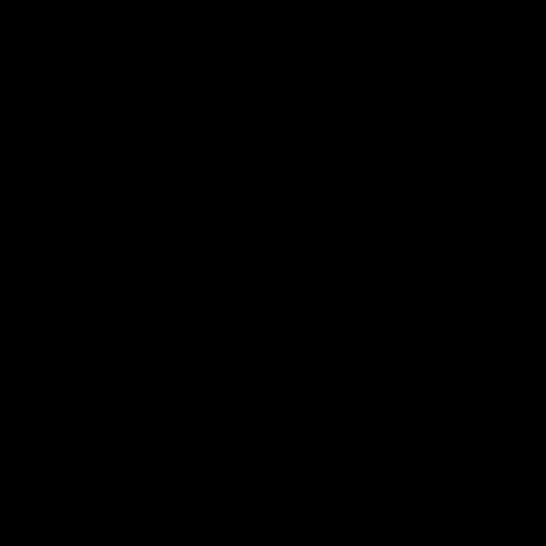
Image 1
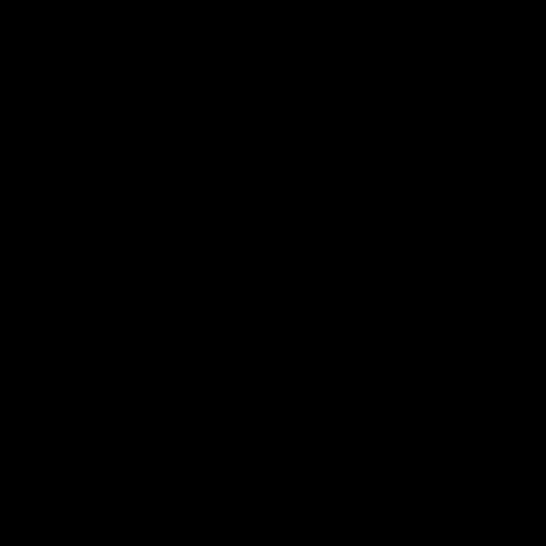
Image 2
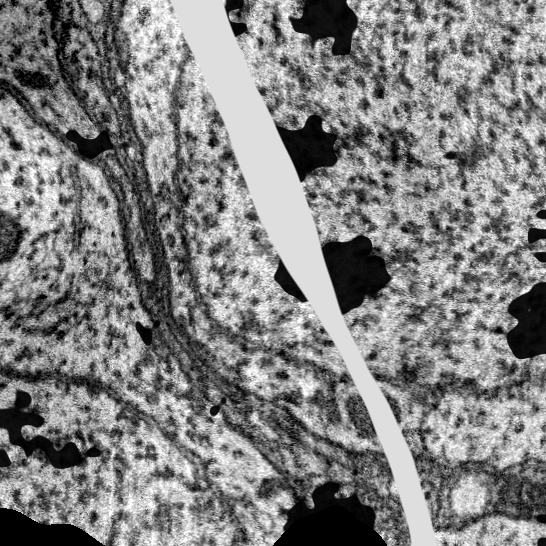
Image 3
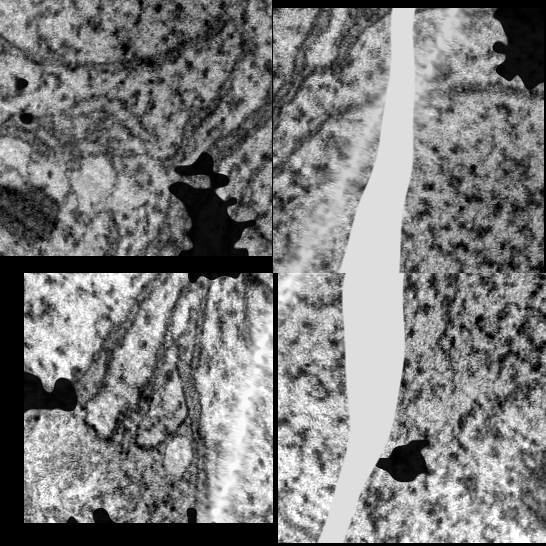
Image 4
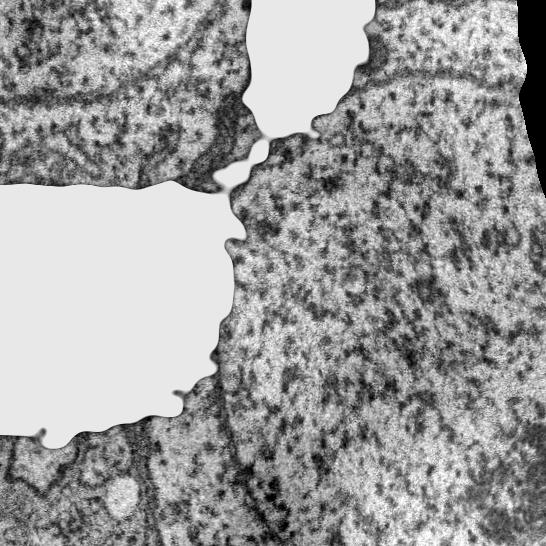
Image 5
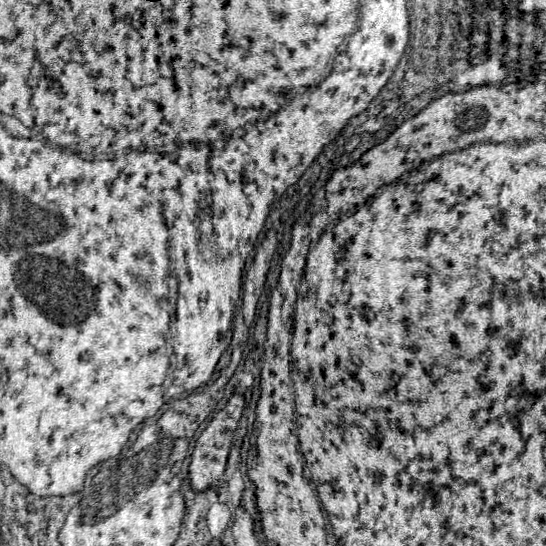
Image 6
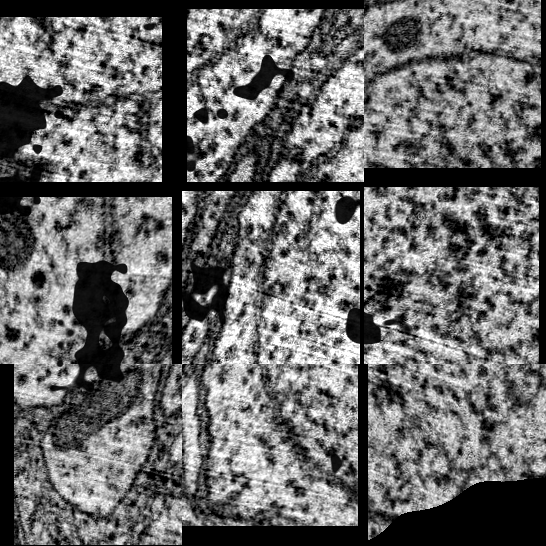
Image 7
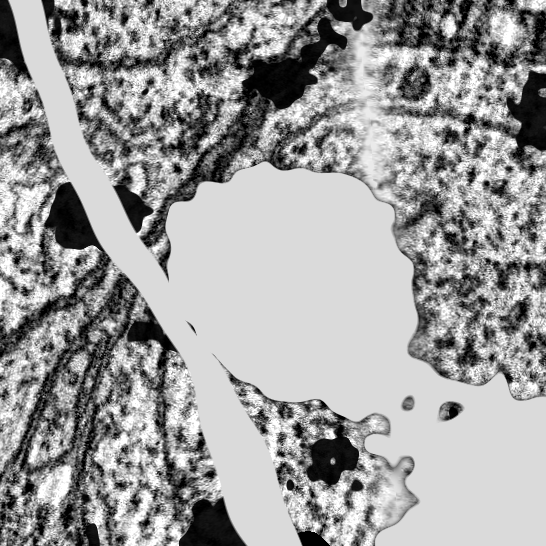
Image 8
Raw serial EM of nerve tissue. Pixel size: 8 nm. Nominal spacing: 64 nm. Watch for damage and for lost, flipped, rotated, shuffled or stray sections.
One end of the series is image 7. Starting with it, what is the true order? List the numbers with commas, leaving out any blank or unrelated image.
7, 6, 3, 8, 5, 4

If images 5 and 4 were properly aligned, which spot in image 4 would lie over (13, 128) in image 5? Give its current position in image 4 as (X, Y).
(69, 92)

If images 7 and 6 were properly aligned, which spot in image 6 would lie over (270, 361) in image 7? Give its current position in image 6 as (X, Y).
(315, 441)

